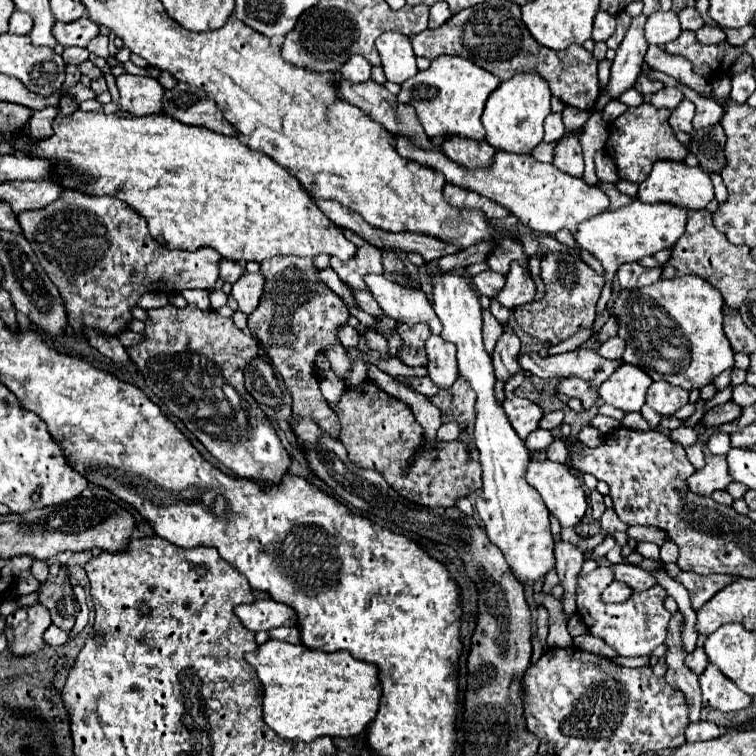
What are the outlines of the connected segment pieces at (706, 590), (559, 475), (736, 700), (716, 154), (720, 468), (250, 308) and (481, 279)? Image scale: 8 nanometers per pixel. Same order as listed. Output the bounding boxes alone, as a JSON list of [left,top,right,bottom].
[[674,572,732,610],[526,460,586,526],[700,666,752,712],[688,124,726,174],[688,446,732,496],[232,272,264,314],[472,270,506,298]]

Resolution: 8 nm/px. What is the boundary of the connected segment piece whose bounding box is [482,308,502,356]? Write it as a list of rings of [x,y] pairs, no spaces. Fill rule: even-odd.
[[[488,308],[482,310],[482,320],[484,320],[484,348],[486,348],[486,352],[492,356],[494,346],[496,346],[496,340],[500,338],[502,326],[500,326],[500,322],[490,314]]]

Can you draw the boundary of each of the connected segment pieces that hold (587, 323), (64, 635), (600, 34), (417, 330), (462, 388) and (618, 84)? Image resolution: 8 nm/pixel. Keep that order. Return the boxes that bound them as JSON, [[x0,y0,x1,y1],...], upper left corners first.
[[514,254,604,342],[44,626,68,646],[592,12,616,42],[396,322,430,348],[430,376,476,432],[604,14,648,98]]

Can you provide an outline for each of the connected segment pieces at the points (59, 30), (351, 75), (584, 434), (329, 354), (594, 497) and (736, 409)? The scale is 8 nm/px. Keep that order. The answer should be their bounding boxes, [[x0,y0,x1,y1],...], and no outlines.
[[52,16,100,48],[342,56,370,82],[577,426,603,448],[326,344,350,376],[590,490,606,520],[704,402,742,428]]

